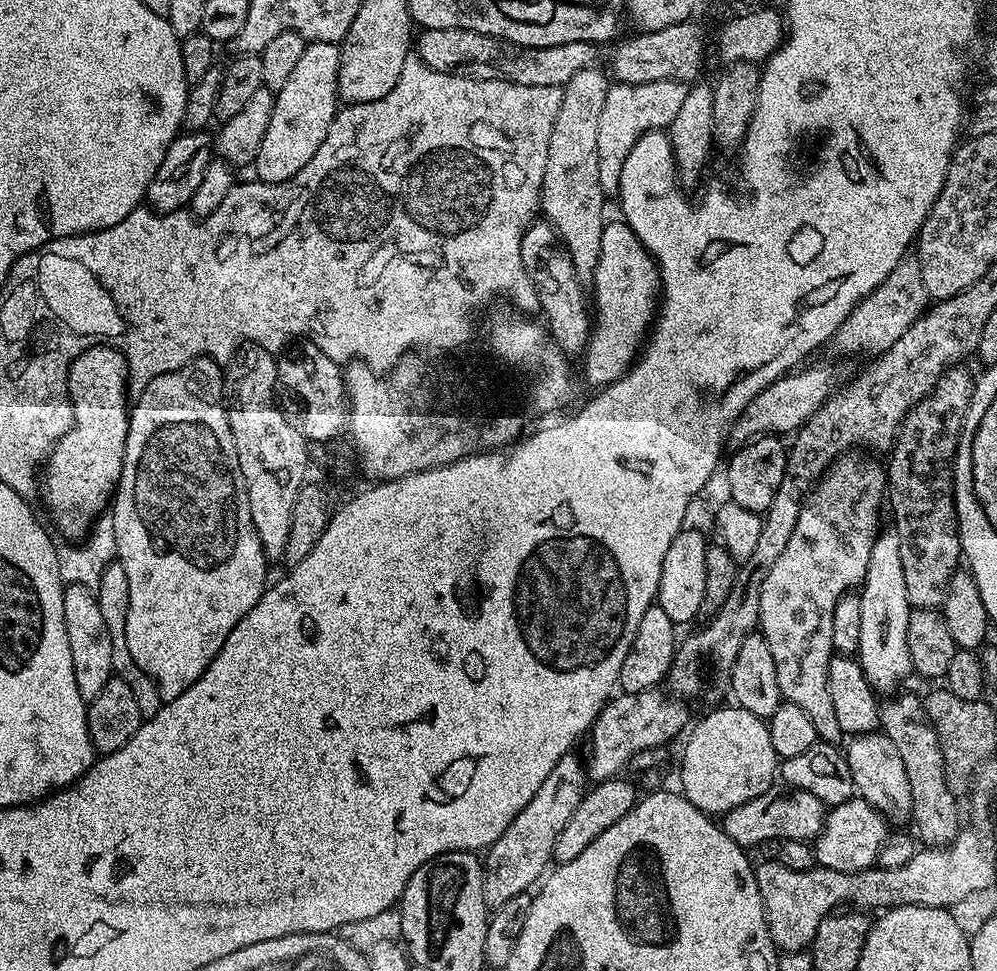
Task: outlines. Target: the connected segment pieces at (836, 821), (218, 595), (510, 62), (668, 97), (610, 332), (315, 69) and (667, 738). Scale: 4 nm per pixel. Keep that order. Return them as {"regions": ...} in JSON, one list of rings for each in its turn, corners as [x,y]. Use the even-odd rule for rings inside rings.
{"regions":[[[[853,798],[831,805],[824,818],[824,828],[814,841],[817,865],[839,872],[861,872],[873,867],[889,838],[888,827],[890,824],[885,816],[865,800]]],[[[185,366],[179,372],[167,372],[161,376],[156,376],[150,382],[150,386],[146,386],[146,390],[142,390],[142,394],[135,397],[128,417],[128,433],[126,434],[126,450],[124,451],[122,474],[116,487],[115,497],[110,505],[110,519],[114,526],[114,538],[116,539],[116,560],[126,570],[126,582],[130,582],[130,606],[126,610],[126,646],[130,650],[130,658],[134,658],[134,662],[138,662],[140,669],[156,683],[158,694],[160,695],[161,701],[164,702],[178,698],[178,694],[190,690],[190,686],[194,686],[194,682],[198,682],[198,678],[204,673],[206,666],[210,666],[210,662],[214,662],[218,650],[222,650],[222,642],[226,642],[226,638],[230,638],[230,630],[234,630],[234,626],[238,626],[238,622],[242,622],[242,618],[246,618],[246,614],[250,614],[250,610],[254,610],[254,606],[262,598],[265,587],[269,583],[268,567],[270,567],[270,561],[262,550],[262,542],[258,538],[258,530],[254,530],[254,518],[250,518],[250,502],[246,494],[242,470],[238,466],[238,454],[234,446],[234,434],[230,430],[230,422],[228,421],[225,405],[223,403],[215,404],[208,397],[208,388],[204,385],[203,378],[198,373],[191,372],[192,370],[191,367]]],[[[425,28],[418,36],[418,55],[433,72],[448,72],[452,76],[469,76],[471,80],[501,80],[518,86],[554,86],[563,88],[578,70],[586,70],[597,63],[597,45],[586,42],[566,42],[562,46],[523,48],[507,44],[492,36],[483,36],[461,28]]],[[[672,79],[638,84],[621,84],[618,82],[609,87],[605,105],[602,106],[601,117],[598,118],[597,131],[598,178],[605,195],[612,196],[619,191],[621,166],[630,150],[637,144],[638,138],[648,132],[667,129],[681,109],[682,103],[685,102],[688,89],[685,81]]],[[[608,222],[602,230],[602,254],[598,258],[598,266],[590,284],[591,287],[596,287],[596,308],[594,304],[594,327],[591,329],[590,343],[583,357],[584,372],[588,375],[590,383],[596,384],[595,386],[607,386],[632,367],[645,343],[646,333],[658,311],[658,293],[662,288],[660,269],[656,267],[656,261],[642,246],[642,242],[638,242],[634,230],[630,230],[628,224]]],[[[308,42],[302,50],[302,59],[290,74],[290,79],[274,93],[274,114],[270,114],[270,126],[266,126],[266,138],[258,146],[255,179],[266,184],[281,184],[322,146],[338,111],[338,70],[340,69],[340,44],[330,42]]],[[[653,690],[617,695],[604,705],[590,729],[592,749],[586,755],[586,776],[589,781],[610,780],[628,768],[630,758],[638,750],[662,748],[671,745],[671,740],[685,731],[689,705],[683,699],[673,698],[667,691]]]]}

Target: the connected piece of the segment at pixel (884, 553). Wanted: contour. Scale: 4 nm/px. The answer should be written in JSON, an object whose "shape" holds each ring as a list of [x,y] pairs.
{"shape":[[[884,530],[877,536],[874,550],[870,552],[870,566],[858,595],[862,606],[862,642],[858,653],[860,665],[877,693],[895,693],[899,689],[896,687],[914,672],[910,662],[910,645],[906,643],[906,626],[913,607],[908,603],[906,574],[902,574],[902,550],[895,530]]]}

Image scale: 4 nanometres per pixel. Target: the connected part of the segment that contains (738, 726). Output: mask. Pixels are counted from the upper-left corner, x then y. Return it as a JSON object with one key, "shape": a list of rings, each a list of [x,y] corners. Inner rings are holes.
{"shape":[[[739,706],[718,708],[687,733],[680,766],[680,792],[698,810],[720,816],[769,791],[778,776],[780,758],[770,741],[767,721]]]}

